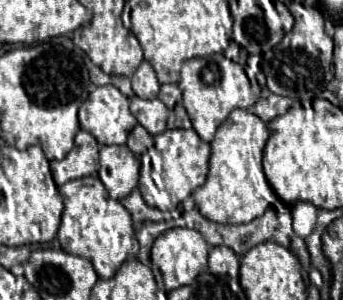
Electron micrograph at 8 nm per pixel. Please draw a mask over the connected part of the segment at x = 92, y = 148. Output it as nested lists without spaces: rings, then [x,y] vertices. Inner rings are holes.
[[[79,130],[75,136],[73,150],[63,160],[51,162],[55,184],[61,186],[75,178],[93,176],[97,172],[97,154],[99,154],[97,140],[87,130]]]

